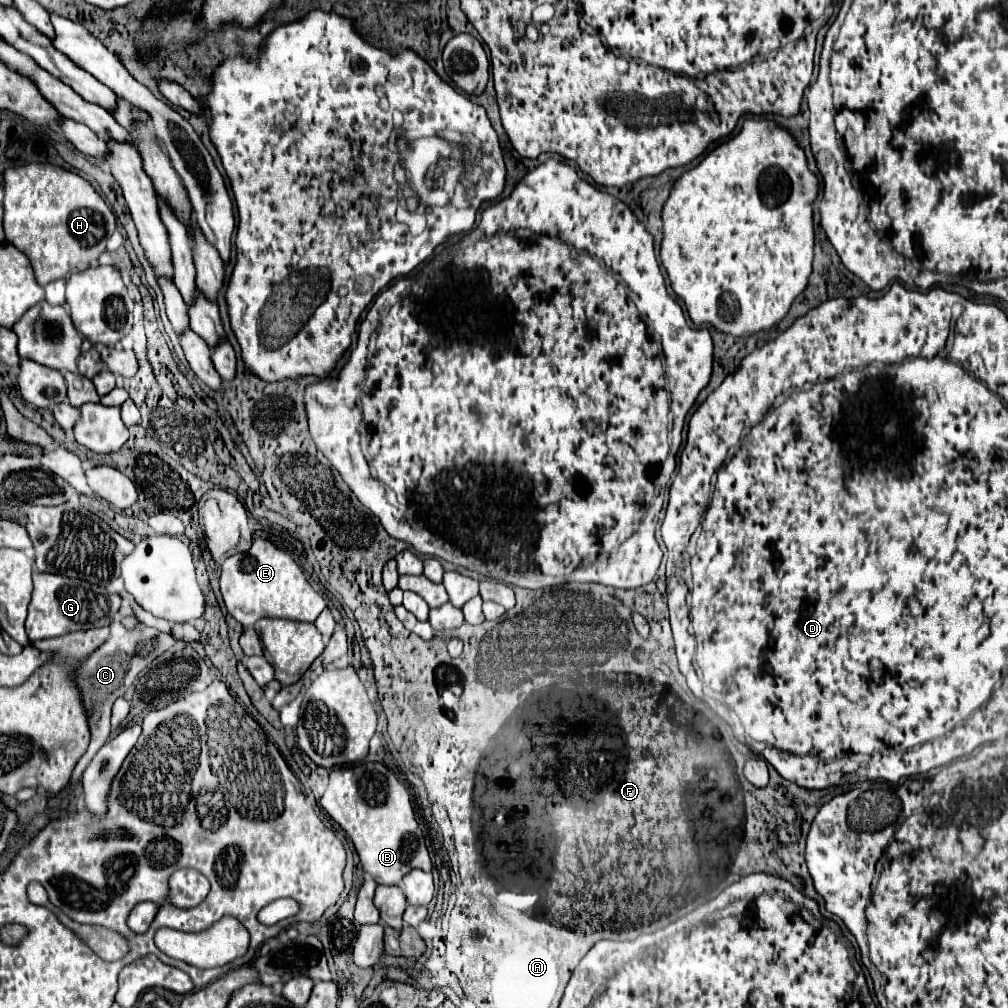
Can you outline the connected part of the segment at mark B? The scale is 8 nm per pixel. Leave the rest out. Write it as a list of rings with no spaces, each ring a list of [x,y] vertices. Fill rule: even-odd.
[[[362,763],[334,769],[320,805],[348,833],[364,871],[368,871],[378,885],[398,885],[412,869],[432,869],[408,789],[382,765]]]

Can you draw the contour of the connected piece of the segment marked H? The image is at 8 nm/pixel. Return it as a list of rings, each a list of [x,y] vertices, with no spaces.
[[[28,163],[8,167],[4,171],[4,233],[6,242],[28,255],[36,281],[44,287],[50,281],[64,279],[78,263],[96,261],[104,249],[108,237],[116,229],[116,215],[94,191],[94,187],[80,175],[50,163]]]

